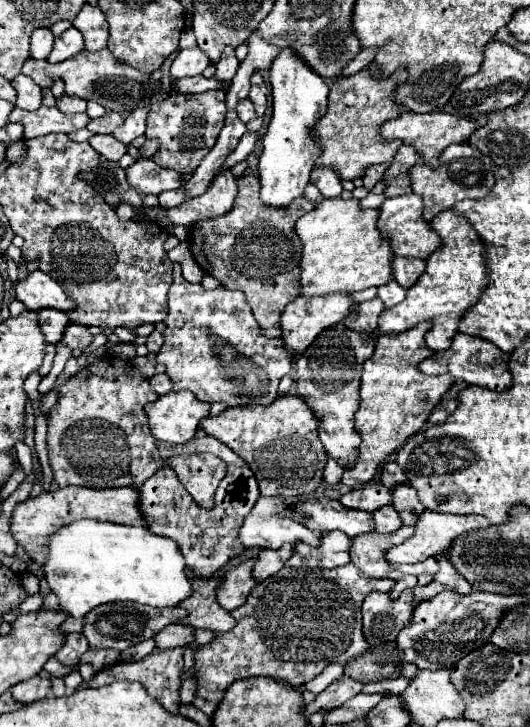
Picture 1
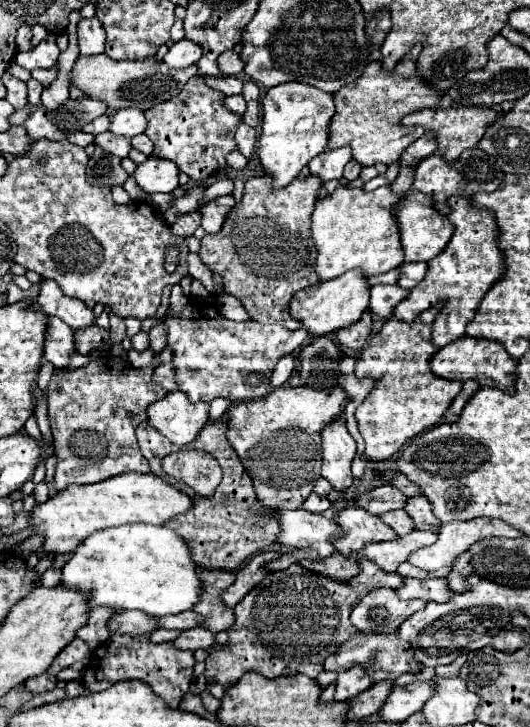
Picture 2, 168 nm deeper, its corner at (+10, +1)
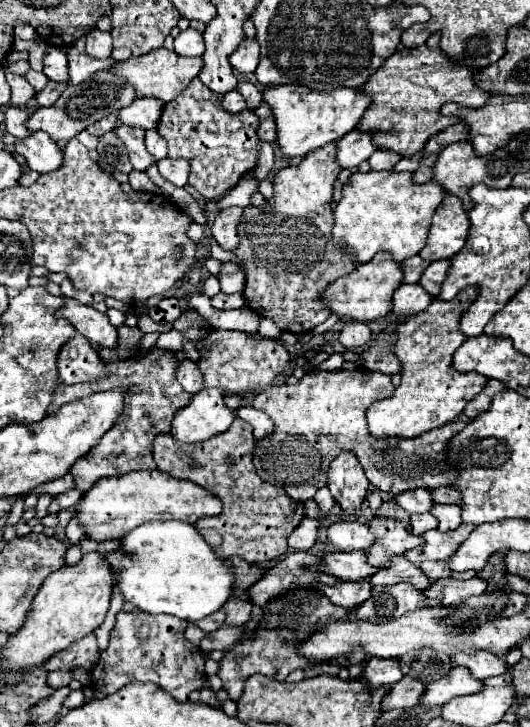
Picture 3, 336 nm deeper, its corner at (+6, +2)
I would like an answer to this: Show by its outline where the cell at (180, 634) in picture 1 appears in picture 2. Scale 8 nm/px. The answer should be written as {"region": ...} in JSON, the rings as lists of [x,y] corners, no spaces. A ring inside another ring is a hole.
{"region":[[[197,626],[193,630],[185,630],[181,632],[181,636],[175,640],[177,648],[185,648],[185,650],[199,650],[199,648],[211,648],[215,646],[215,634],[209,632],[203,626]]]}

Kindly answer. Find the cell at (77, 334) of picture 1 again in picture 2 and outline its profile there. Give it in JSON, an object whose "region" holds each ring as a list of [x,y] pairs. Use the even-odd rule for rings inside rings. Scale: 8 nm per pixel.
{"region":[[[93,326],[93,330],[77,330],[75,342],[77,342],[79,354],[89,354],[89,352],[101,348],[101,344],[109,342],[109,330],[99,328],[99,326]]]}

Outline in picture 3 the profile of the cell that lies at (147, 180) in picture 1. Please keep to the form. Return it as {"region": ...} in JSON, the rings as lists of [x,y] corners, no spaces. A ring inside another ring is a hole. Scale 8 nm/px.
{"region":[[[161,159],[157,161],[157,167],[159,167],[159,173],[163,179],[167,179],[169,183],[177,185],[177,187],[183,187],[187,183],[187,175],[189,175],[189,163],[185,159]]]}

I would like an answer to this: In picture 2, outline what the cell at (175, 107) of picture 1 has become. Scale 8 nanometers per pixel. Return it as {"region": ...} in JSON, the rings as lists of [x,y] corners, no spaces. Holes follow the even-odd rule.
{"region":[[[195,76],[185,84],[185,90],[181,90],[177,98],[161,102],[149,108],[149,112],[145,112],[149,120],[145,134],[155,144],[153,154],[177,162],[181,172],[185,172],[191,180],[201,184],[207,182],[209,176],[213,176],[215,172],[223,170],[227,166],[225,156],[237,150],[235,128],[241,122],[241,116],[229,112],[221,104],[221,96],[225,94],[209,88],[201,80],[201,76]]]}

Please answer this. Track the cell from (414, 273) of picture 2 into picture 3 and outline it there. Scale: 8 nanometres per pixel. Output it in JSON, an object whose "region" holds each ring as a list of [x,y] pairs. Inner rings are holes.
{"region":[[[433,261],[433,263],[423,271],[423,275],[421,275],[421,279],[419,279],[419,285],[425,287],[425,291],[435,297],[435,295],[439,293],[439,287],[441,287],[441,283],[443,283],[443,279],[445,279],[447,269],[449,269],[449,261]]]}

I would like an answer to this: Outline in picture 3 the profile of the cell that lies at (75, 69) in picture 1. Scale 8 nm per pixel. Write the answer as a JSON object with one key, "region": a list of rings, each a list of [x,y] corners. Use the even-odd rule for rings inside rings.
{"region":[[[161,47],[161,49],[153,49],[145,55],[121,61],[121,63],[117,61],[109,71],[113,75],[125,79],[127,85],[133,85],[137,97],[157,97],[159,101],[167,103],[167,101],[173,101],[189,85],[189,81],[199,75],[201,67],[203,67],[201,57],[179,57],[175,51]]]}

